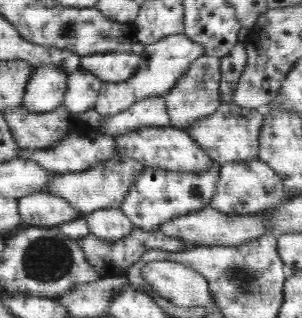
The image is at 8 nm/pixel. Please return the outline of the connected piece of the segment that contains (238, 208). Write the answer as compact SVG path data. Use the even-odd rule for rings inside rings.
M259 159L246 163L223 164L220 169L220 178L215 187L215 194L209 206L225 214L253 214L260 210L274 208L284 201L283 182L278 175Z

